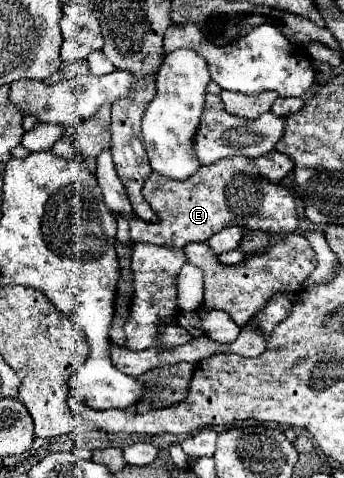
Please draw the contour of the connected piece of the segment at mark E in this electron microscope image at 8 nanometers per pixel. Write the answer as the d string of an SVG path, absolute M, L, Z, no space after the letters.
M233 157L233 159L219 159L217 163L203 165L193 177L187 181L173 181L167 177L161 177L159 173L151 173L149 181L143 187L145 201L153 207L153 211L159 215L159 223L145 223L143 219L129 221L131 227L131 241L141 243L155 243L161 247L185 247L185 243L191 241L207 241L211 235L221 231L229 225L241 225L245 229L261 229L267 233L287 233L295 231L297 215L295 215L295 199L293 193L287 187L281 187L277 183L269 183L259 175L259 171L251 165L245 157Z

